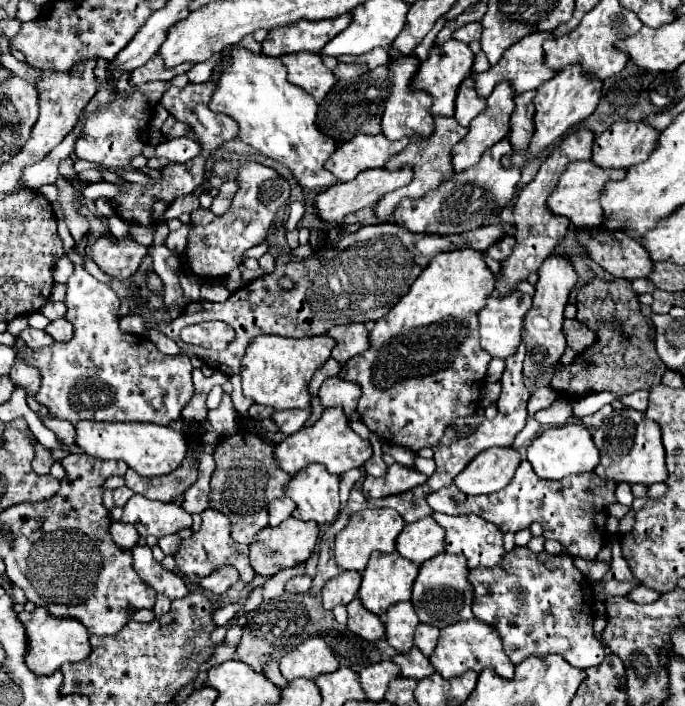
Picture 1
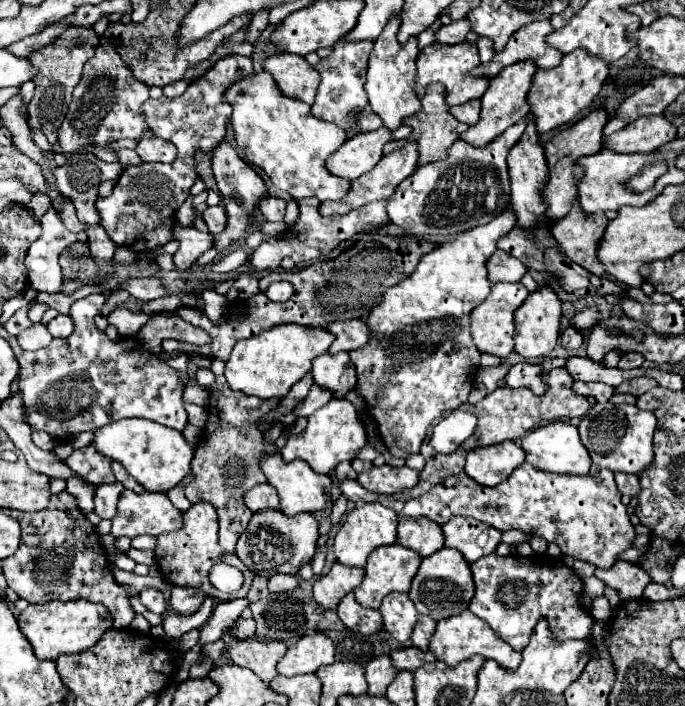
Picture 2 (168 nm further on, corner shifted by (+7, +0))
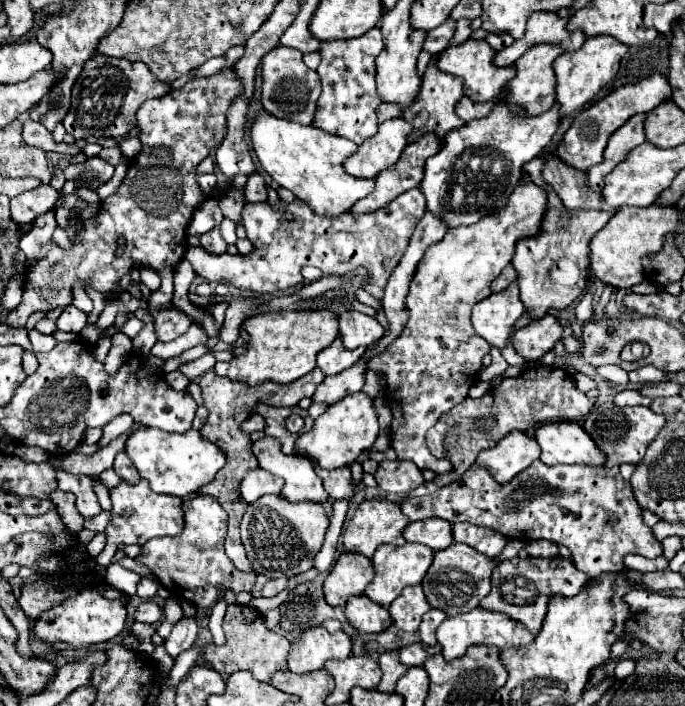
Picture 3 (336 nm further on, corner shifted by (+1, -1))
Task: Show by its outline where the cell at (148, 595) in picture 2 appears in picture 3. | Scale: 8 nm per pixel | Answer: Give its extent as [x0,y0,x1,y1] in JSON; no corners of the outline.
[133,600,163,624]

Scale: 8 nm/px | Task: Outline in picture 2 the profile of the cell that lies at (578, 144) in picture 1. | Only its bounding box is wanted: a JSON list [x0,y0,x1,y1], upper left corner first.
[541,109,607,225]

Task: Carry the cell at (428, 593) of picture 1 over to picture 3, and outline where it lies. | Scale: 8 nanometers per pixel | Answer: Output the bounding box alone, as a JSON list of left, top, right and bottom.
[421,544,497,616]

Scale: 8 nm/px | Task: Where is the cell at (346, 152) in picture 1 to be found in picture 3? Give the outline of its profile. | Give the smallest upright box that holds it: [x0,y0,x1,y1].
[345,118,413,178]

